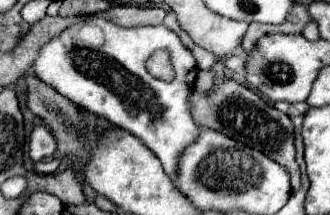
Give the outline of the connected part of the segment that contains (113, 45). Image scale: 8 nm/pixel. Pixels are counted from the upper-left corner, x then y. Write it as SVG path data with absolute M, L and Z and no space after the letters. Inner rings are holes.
M89 16L51 38L39 50L39 56L27 74L53 86L77 106L141 138L161 160L165 174L171 180L177 180L179 156L185 146L191 146L197 140L199 128L191 120L187 102L197 68L191 52L181 44L175 32L165 26L121 28L99 16ZM159 48L165 48L173 56L173 82L157 80L145 68L145 60Z

